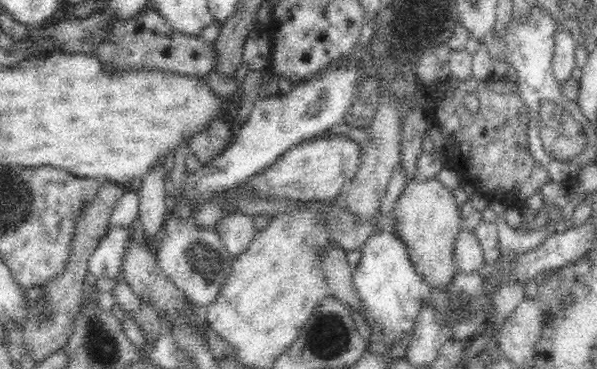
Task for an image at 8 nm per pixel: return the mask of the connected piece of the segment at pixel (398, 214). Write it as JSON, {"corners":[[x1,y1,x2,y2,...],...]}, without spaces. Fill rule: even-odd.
{"corners":[[414,176,410,182,406,182,390,214,392,214,390,232,396,240,402,242,402,248,414,262,414,266,422,270,424,282,428,282,428,286,444,284,450,278,452,270,456,268,452,260,452,244,464,222,462,212,454,198,454,190,448,190,444,184,440,184,438,176,436,178]]}

